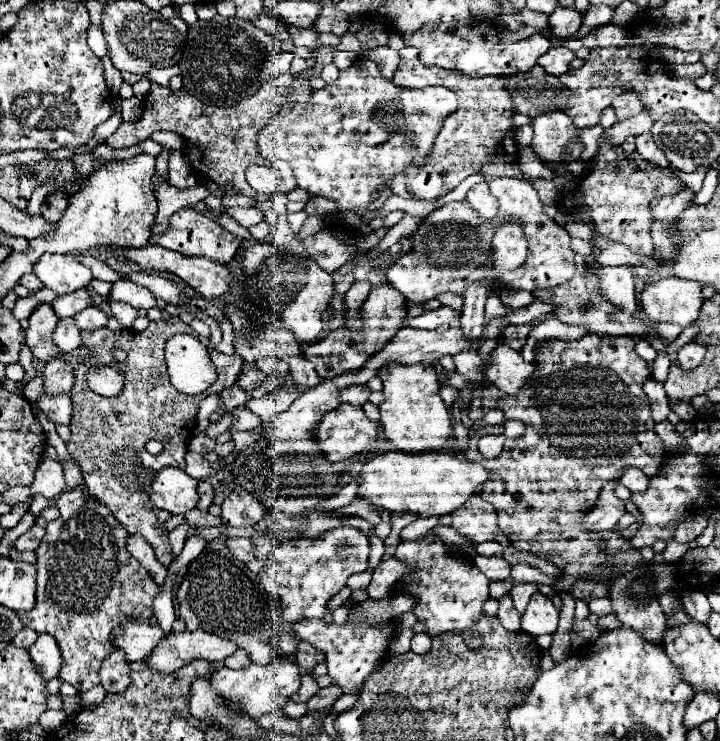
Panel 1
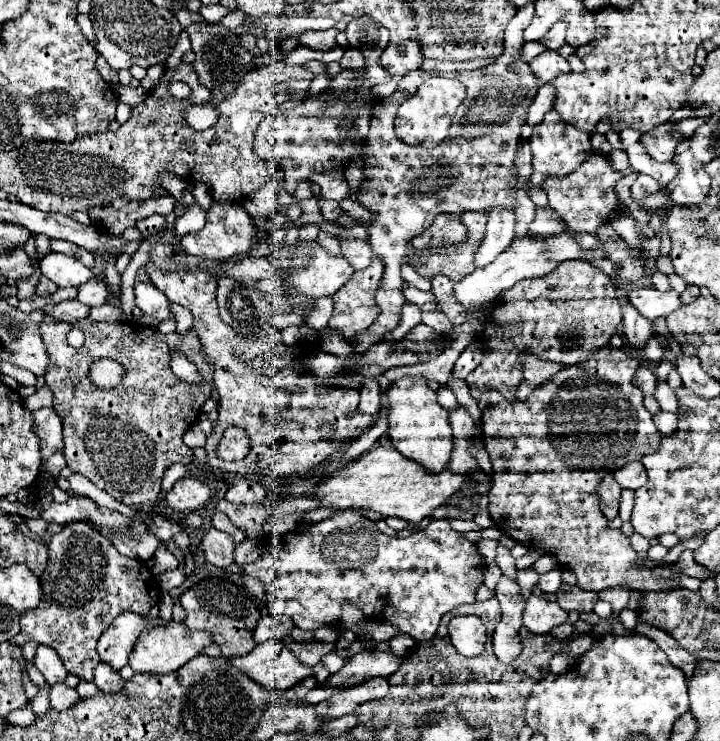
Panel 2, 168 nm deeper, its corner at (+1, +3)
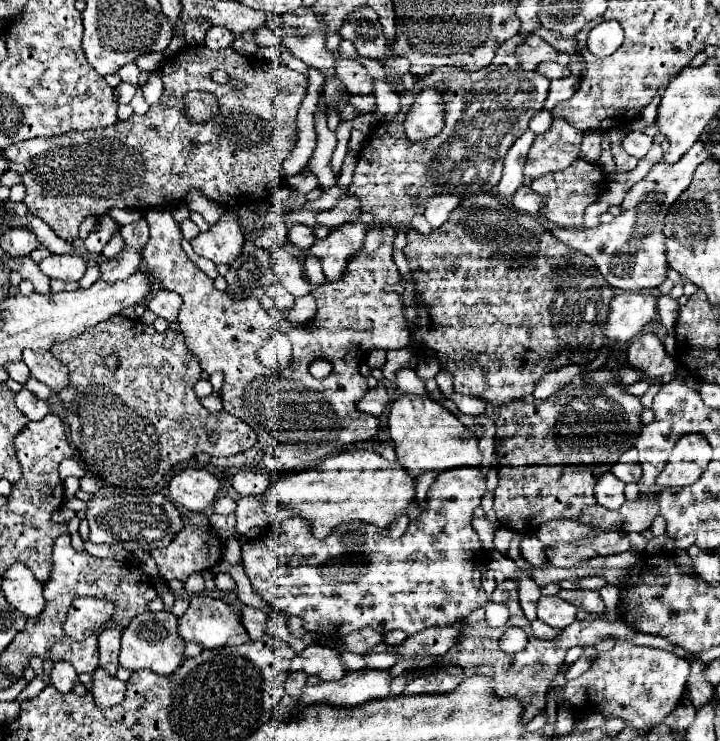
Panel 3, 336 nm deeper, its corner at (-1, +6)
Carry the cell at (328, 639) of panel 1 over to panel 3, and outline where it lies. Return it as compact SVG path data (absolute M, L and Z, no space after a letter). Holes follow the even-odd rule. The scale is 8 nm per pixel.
M243 607L241 621L243 621L243 625L245 625L251 641L259 641L267 633L267 615L261 609Z

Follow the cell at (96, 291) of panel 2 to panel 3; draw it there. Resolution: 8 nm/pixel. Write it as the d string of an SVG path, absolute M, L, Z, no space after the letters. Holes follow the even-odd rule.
M123 247L123 251L119 253L119 257L111 259L111 261L103 261L101 267L101 281L107 281L109 285L121 279L127 279L129 275L133 275L137 271L141 263L141 253L129 247Z

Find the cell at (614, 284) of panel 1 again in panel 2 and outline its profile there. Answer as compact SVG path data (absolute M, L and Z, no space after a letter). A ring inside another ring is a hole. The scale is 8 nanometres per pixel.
M623 302L623 336L629 348L645 348L651 334L651 322L645 320L629 302Z

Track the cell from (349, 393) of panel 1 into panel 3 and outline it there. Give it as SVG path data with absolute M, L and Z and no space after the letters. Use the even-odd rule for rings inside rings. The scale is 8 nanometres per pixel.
M379 383L379 385L375 385L373 389L369 389L365 393L365 397L359 401L357 409L363 411L363 413L369 413L369 415L379 417L389 407L389 401L391 401L389 399L389 391Z

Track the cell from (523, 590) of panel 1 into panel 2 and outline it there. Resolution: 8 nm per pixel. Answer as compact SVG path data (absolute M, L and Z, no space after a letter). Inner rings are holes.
M497 546L497 558L495 558L497 566L503 570L505 576L509 578L515 578L517 576L517 566L515 566L515 558L511 556L511 550L505 548L505 546Z

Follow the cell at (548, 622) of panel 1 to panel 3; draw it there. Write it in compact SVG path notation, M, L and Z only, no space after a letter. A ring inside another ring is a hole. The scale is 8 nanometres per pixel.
M557 595L541 597L537 605L537 619L559 629L565 629L567 625L571 625L575 621L575 613L577 613L577 607L571 605L569 601L563 601Z

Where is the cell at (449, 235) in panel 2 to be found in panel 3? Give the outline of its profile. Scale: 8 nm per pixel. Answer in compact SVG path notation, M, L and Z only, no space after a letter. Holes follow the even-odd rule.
M449 195L431 197L429 205L425 207L425 219L431 223L431 227L439 227L447 221L447 217L451 215L451 211L457 205L459 205L459 201L455 197L449 197Z

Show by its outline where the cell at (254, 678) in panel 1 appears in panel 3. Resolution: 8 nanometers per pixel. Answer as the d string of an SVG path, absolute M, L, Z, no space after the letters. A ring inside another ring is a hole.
M307 645L301 655L295 655L291 659L291 671L317 675L323 681L335 681L345 675L345 667L339 661L339 653L321 645Z

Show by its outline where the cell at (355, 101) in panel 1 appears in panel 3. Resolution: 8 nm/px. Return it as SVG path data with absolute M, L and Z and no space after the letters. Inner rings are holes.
M431 87L415 95L404 121L405 134L411 142L423 143L441 133L445 125L445 95L447 91Z

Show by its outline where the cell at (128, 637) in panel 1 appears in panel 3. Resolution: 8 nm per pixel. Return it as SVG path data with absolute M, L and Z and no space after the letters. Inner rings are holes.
M105 629L99 635L99 643L97 643L97 647L99 647L99 667L103 667L111 675L115 675L115 671L119 667L117 655L119 655L121 631L123 629Z

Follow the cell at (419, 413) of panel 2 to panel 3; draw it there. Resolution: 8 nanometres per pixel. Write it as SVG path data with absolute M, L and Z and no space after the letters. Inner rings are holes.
M405 395L403 399L393 401L389 411L389 431L399 463L413 477L419 477L425 471L443 473L447 469L465 465L481 467L483 457L477 449L475 435L471 435L459 423L459 419L451 411L447 411L439 401L433 401L429 397Z

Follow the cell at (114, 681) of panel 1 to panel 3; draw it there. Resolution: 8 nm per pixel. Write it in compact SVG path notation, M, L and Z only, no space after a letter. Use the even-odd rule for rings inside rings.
M97 669L93 673L93 697L99 707L113 707L125 697L125 683L117 677L111 677L107 671Z

